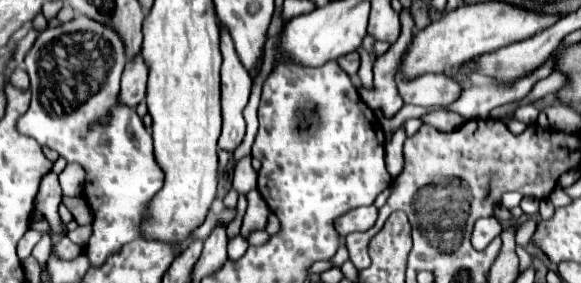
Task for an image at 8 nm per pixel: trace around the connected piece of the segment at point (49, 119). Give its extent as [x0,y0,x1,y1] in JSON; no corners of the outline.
[18,16,164,266]

